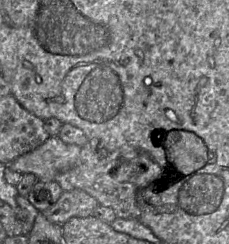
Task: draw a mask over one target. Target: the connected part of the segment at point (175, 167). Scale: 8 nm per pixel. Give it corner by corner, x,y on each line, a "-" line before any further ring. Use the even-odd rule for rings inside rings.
181,129
168,131
165,148
167,149
167,164
164,169
167,172
167,179
169,179
169,174
172,174
172,177
176,177
176,180
180,178
180,175
190,175
203,168
208,162
208,149
206,145
192,131

